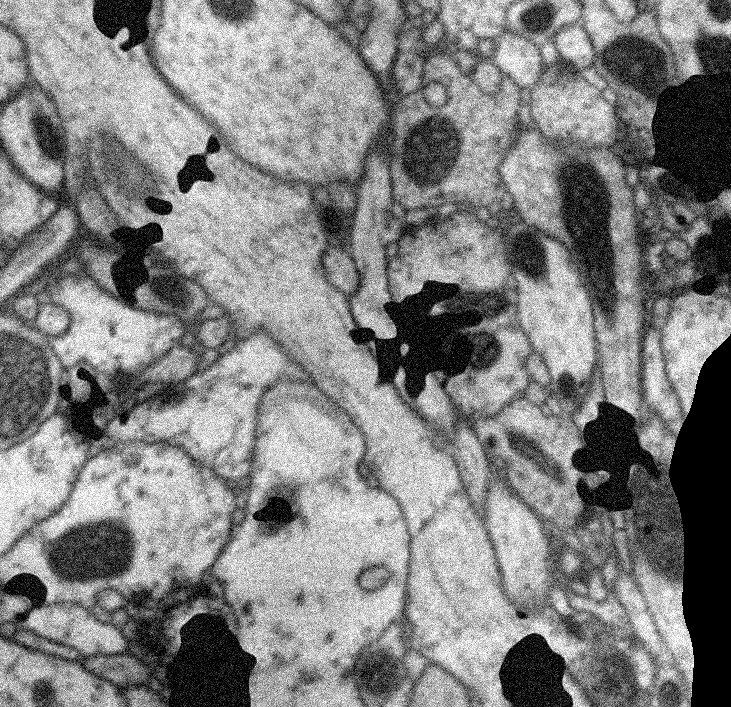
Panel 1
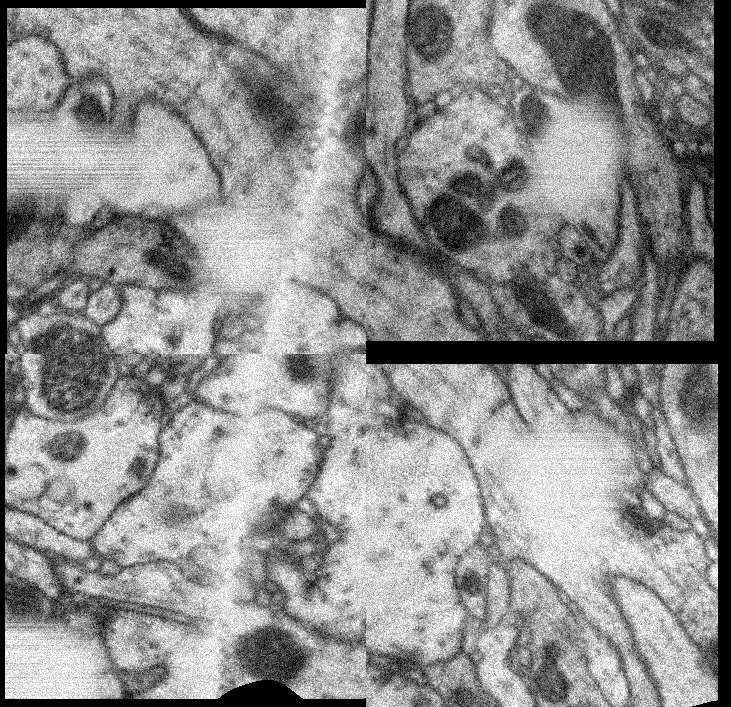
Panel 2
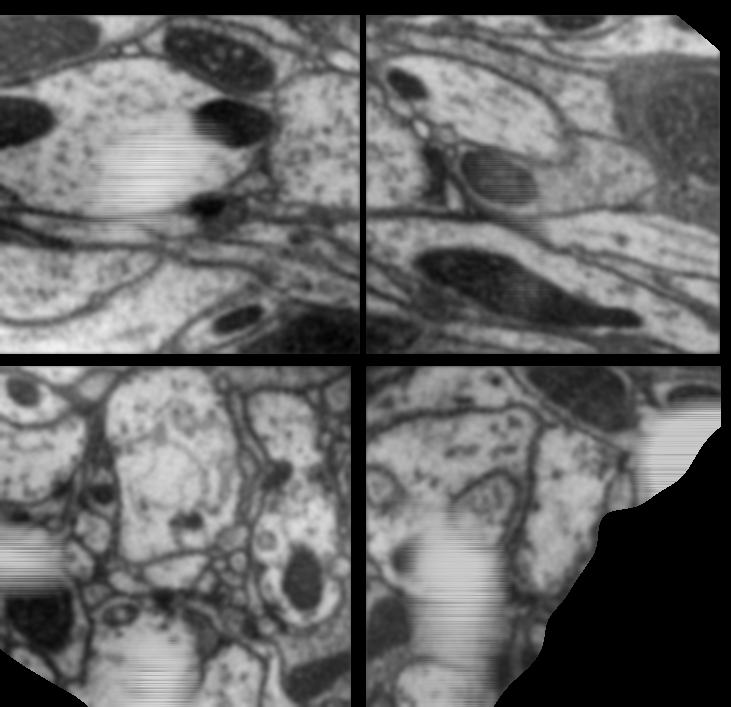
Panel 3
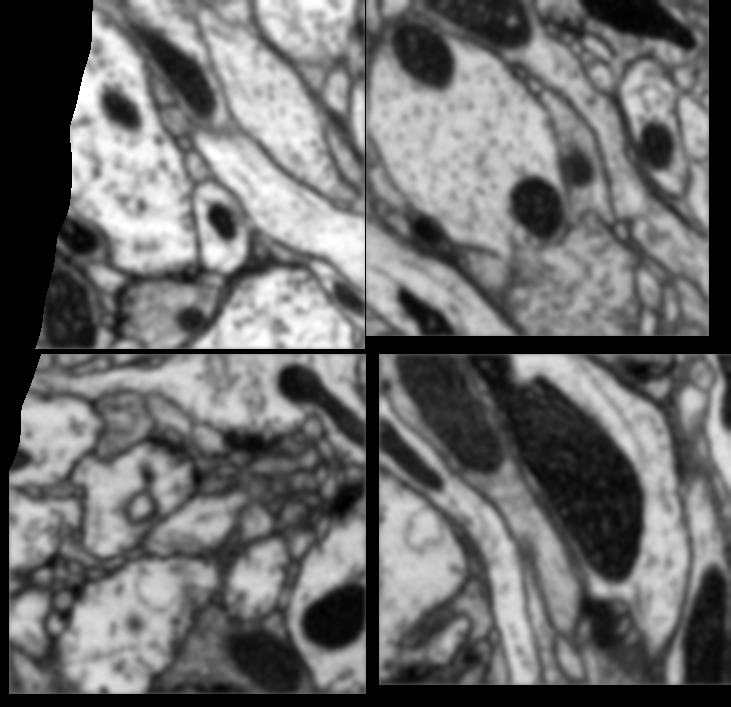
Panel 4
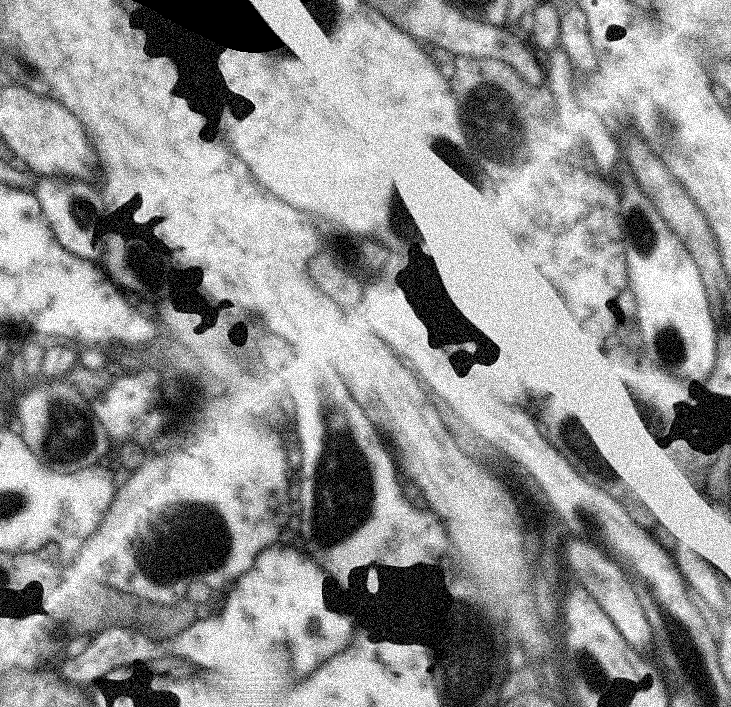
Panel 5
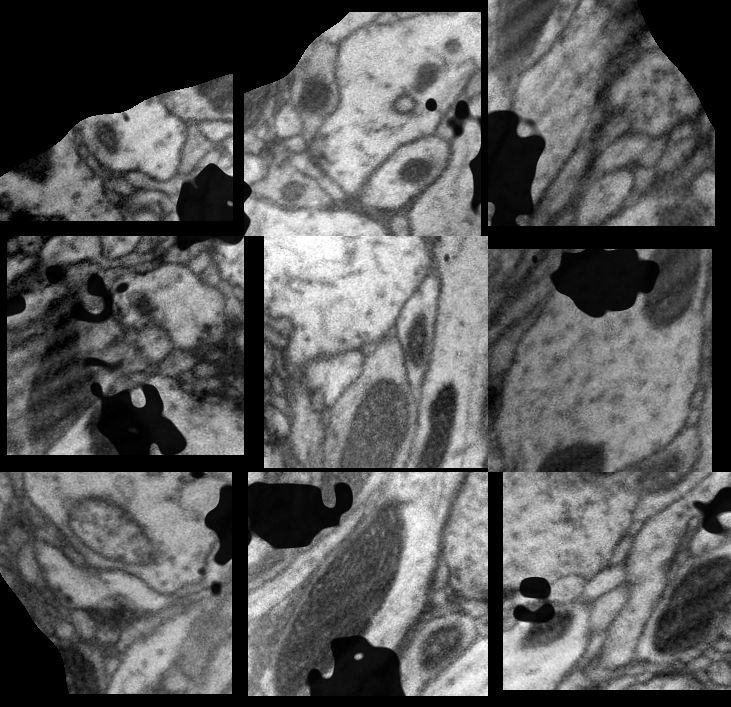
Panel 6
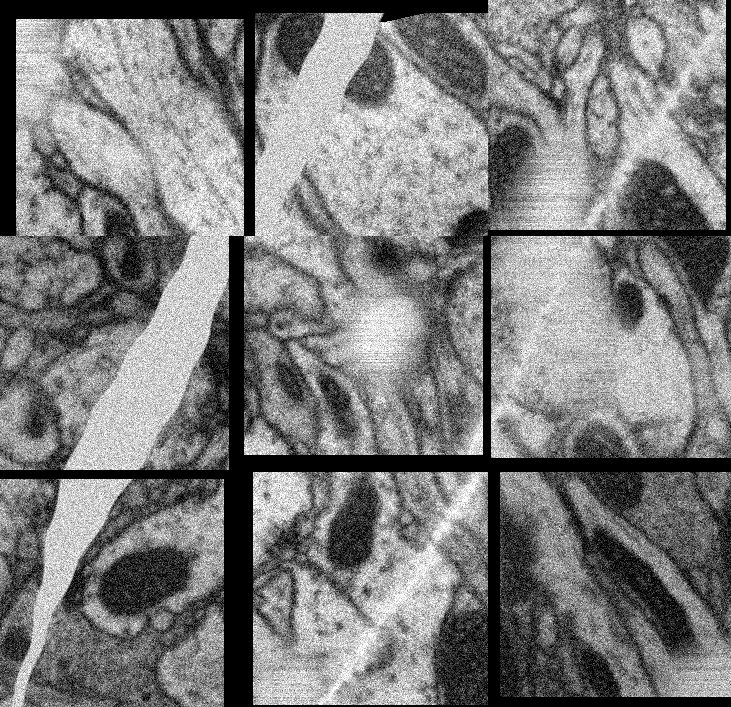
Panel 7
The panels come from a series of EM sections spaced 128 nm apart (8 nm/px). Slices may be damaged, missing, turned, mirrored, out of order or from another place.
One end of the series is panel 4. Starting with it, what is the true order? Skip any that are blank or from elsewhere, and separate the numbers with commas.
4, 6, 3, 7, 5, 1, 2

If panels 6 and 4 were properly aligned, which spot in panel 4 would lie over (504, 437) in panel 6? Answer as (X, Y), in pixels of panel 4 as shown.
(468, 228)

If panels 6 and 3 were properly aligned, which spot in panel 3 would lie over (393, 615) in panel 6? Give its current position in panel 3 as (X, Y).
(493, 232)

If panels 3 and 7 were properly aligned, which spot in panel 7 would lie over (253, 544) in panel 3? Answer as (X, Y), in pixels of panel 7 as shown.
(137, 526)

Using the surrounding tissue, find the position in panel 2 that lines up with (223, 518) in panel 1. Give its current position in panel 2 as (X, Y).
(302, 448)

